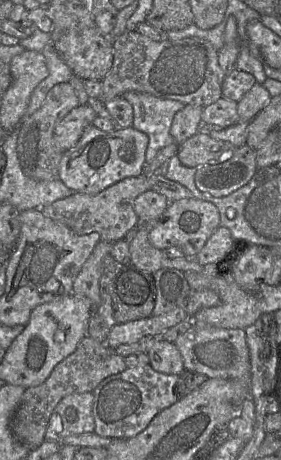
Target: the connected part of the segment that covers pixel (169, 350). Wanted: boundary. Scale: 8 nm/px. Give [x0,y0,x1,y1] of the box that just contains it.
[146,337,185,375]

